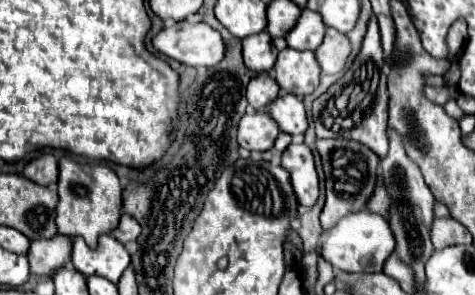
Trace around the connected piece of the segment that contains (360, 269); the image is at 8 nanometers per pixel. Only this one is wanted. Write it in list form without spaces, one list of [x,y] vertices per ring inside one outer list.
[[[370,209],[346,215],[332,227],[332,231],[322,233],[322,257],[332,263],[334,269],[346,273],[378,273],[382,271],[386,259],[392,255],[396,247],[392,229],[388,221],[380,213],[372,213]]]

